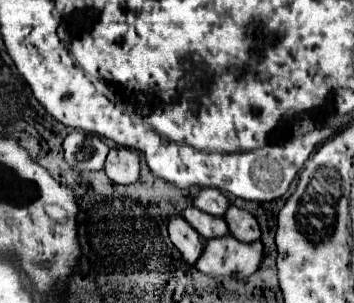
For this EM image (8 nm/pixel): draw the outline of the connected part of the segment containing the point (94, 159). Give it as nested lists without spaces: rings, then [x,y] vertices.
[[[72,132],[62,142],[64,158],[72,168],[78,170],[102,170],[108,154],[108,144],[88,132]]]

